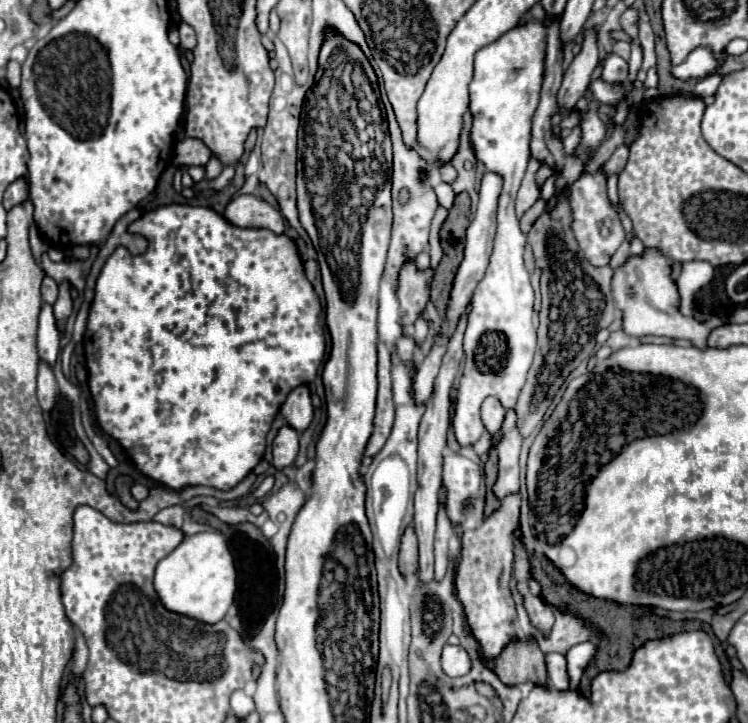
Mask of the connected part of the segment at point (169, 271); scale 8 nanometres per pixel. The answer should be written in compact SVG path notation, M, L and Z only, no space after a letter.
M169 204L153 212L143 214L129 228L129 234L141 234L147 238L147 252L135 256L125 246L119 246L105 262L97 286L95 298L89 310L89 322L85 330L85 356L89 368L89 388L95 400L95 416L105 434L113 436L133 458L135 466L149 478L167 484L175 490L185 486L213 486L219 490L231 490L237 486L263 458L265 436L273 418L283 406L283 398L295 386L311 384L317 378L317 370L323 364L327 340L321 328L321 302L311 282L305 276L305 268L297 246L285 234L275 234L265 228L239 228L227 222L221 214L205 206Z

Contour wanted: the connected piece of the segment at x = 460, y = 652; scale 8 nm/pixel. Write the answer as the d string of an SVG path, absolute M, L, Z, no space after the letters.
M445 646L441 664L447 676L465 676L471 670L471 658L463 646Z

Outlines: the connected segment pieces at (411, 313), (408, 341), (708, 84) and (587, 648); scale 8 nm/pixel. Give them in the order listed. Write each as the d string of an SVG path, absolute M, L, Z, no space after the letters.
M415 262L405 264L399 276L399 306L401 306L401 324L411 326L419 312L425 310L425 304L429 300L429 284L433 280L433 270L419 272L415 268Z
M403 336L403 338L397 342L397 348L399 348L401 360L409 362L411 356L413 356L413 352L415 352L415 340L413 340L411 336Z
M707 76L707 78L701 80L699 84L695 84L695 88L693 88L693 96L707 100L709 96L715 94L715 90L717 90L721 78L723 78L723 76Z
M587 640L583 644L573 646L567 652L567 674L569 674L569 688L577 688L579 686L579 678L583 674L583 670L587 668L587 664L591 662L593 654L597 650L597 642L595 640Z

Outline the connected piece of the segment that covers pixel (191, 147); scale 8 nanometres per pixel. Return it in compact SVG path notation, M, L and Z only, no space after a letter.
M185 138L175 146L175 164L205 166L211 158L211 150L197 138Z

